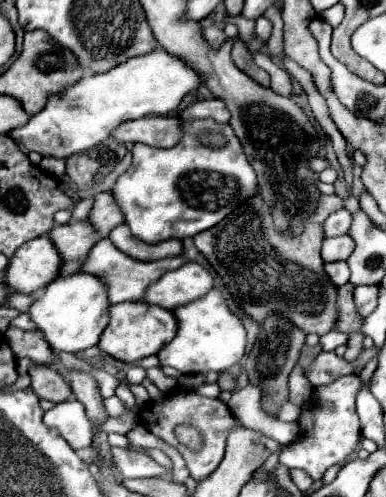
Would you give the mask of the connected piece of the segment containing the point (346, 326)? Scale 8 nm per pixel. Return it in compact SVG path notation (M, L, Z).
M345 284L343 288L337 290L337 324L335 328L341 332L347 332L349 338L361 336L359 328L361 328L361 316L353 304L353 286Z

